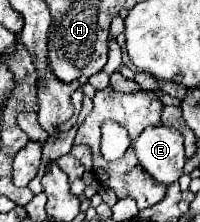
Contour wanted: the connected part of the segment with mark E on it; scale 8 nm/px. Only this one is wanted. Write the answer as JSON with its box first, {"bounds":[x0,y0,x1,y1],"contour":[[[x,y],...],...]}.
{"bounds":[135,126,183,184],"contour":[[[149,126],[137,140],[135,150],[141,166],[163,184],[173,184],[183,170],[183,136],[167,126]]]}

